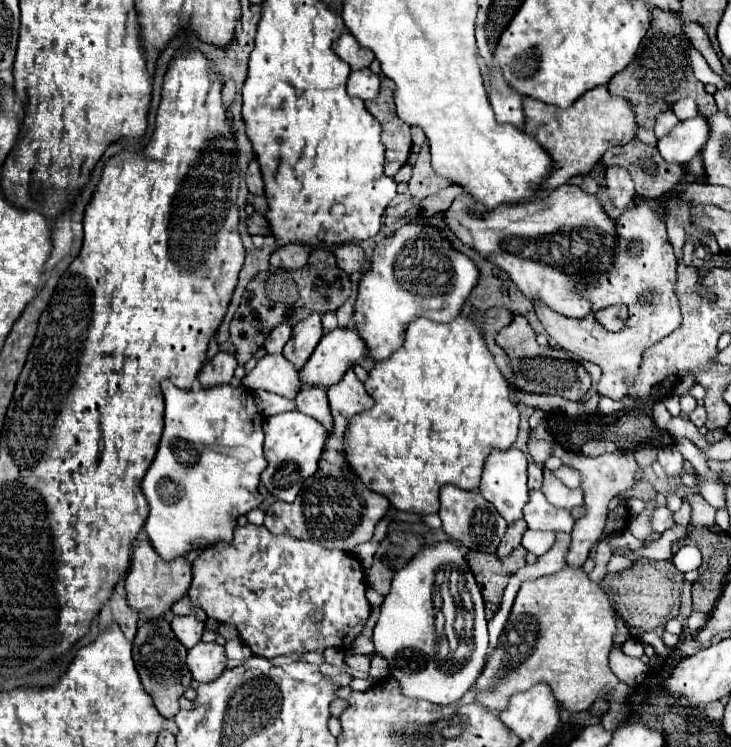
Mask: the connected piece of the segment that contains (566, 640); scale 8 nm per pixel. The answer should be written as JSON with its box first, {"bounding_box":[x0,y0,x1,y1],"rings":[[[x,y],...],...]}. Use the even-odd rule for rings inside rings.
{"bounding_box":[476,564,628,714],"rings":[[[566,564],[560,572],[524,582],[514,600],[508,624],[500,636],[500,644],[486,662],[480,678],[476,680],[478,696],[476,702],[486,706],[490,712],[498,714],[506,706],[506,694],[518,694],[532,686],[534,682],[550,682],[558,702],[570,710],[580,712],[588,708],[596,698],[618,698],[628,692],[628,686],[620,682],[608,668],[608,654],[614,646],[616,634],[616,610],[612,604],[610,590],[600,582],[588,578],[584,568],[574,568]]]}

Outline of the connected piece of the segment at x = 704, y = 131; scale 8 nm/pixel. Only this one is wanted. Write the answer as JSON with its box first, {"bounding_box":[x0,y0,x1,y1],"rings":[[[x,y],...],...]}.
{"bounding_box":[658,116,710,164],"rings":[[[704,116],[680,122],[666,138],[658,140],[660,156],[666,162],[686,164],[690,162],[710,138],[710,124]]]}

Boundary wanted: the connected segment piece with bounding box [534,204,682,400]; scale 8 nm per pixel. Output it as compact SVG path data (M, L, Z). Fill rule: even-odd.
M640 204L634 206L632 210L626 210L616 220L616 226L618 226L618 258L614 260L614 270L610 270L610 274L606 274L606 278L602 278L602 282L598 282L594 290L590 290L590 302L594 302L594 312L590 312L586 318L576 320L562 318L560 314L554 314L554 310L542 306L540 302L534 302L534 306L542 326L556 344L560 344L564 350L572 352L578 358L596 362L602 368L598 394L608 396L612 400L622 400L626 396L630 380L638 372L642 350L650 346L654 340L660 340L666 334L670 334L680 324L682 316L674 294L676 256L666 234L664 218L652 206ZM648 290L654 292L650 302L638 302L638 296ZM616 304L628 306L626 326L618 334L608 332L602 324L598 324L594 316L598 310Z

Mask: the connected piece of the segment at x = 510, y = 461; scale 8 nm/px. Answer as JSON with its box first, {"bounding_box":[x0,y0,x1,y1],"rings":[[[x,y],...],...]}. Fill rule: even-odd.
{"bounding_box":[478,448,530,524],"rings":[[[508,448],[508,450],[492,450],[490,456],[486,458],[484,464],[484,472],[482,472],[482,482],[478,492],[490,502],[494,504],[494,508],[502,514],[502,518],[510,524],[514,520],[522,518],[522,508],[528,502],[530,494],[528,494],[528,460],[524,456],[522,450],[518,448]]]}

